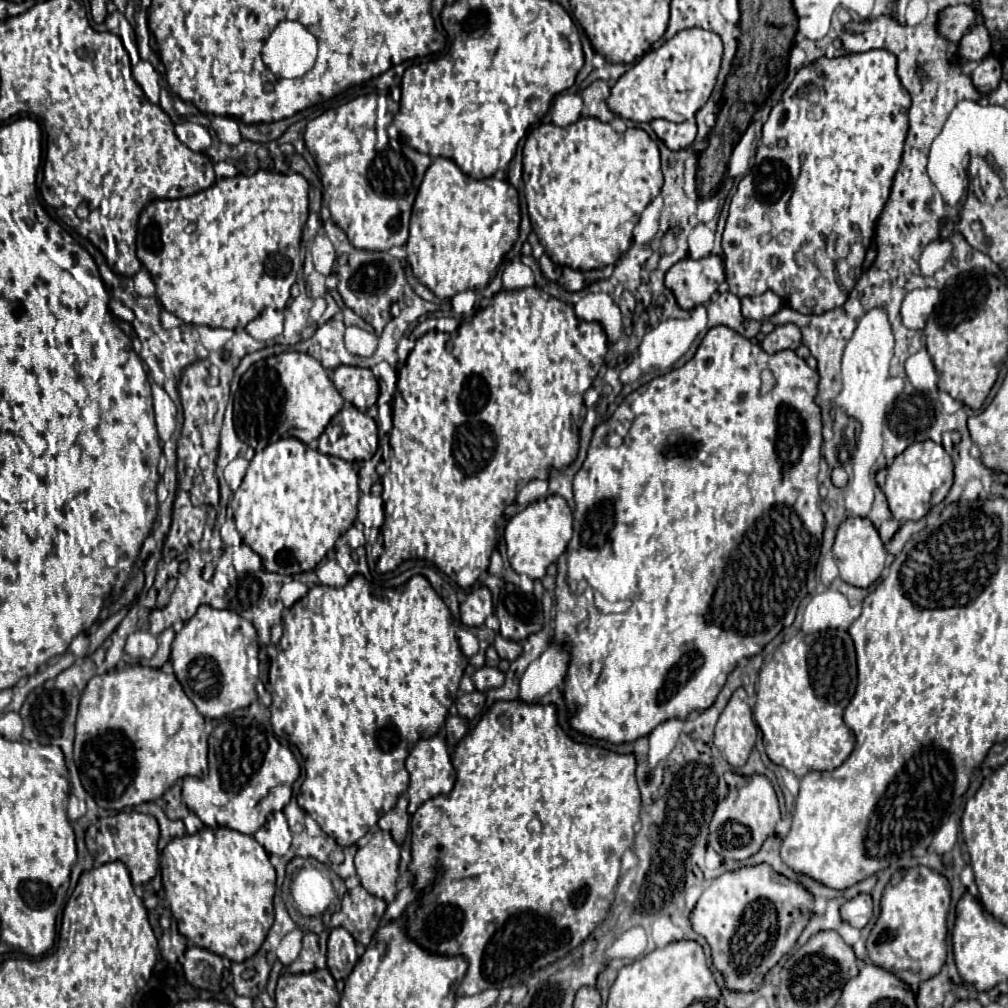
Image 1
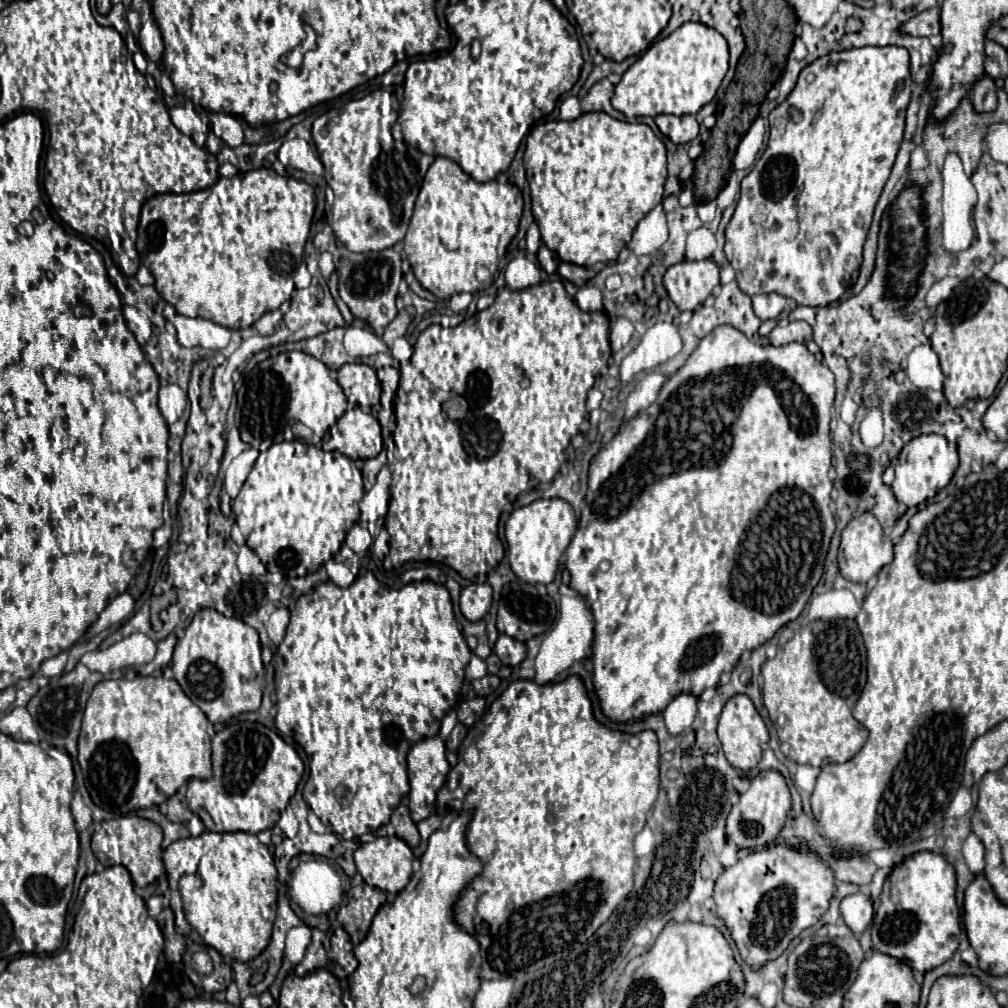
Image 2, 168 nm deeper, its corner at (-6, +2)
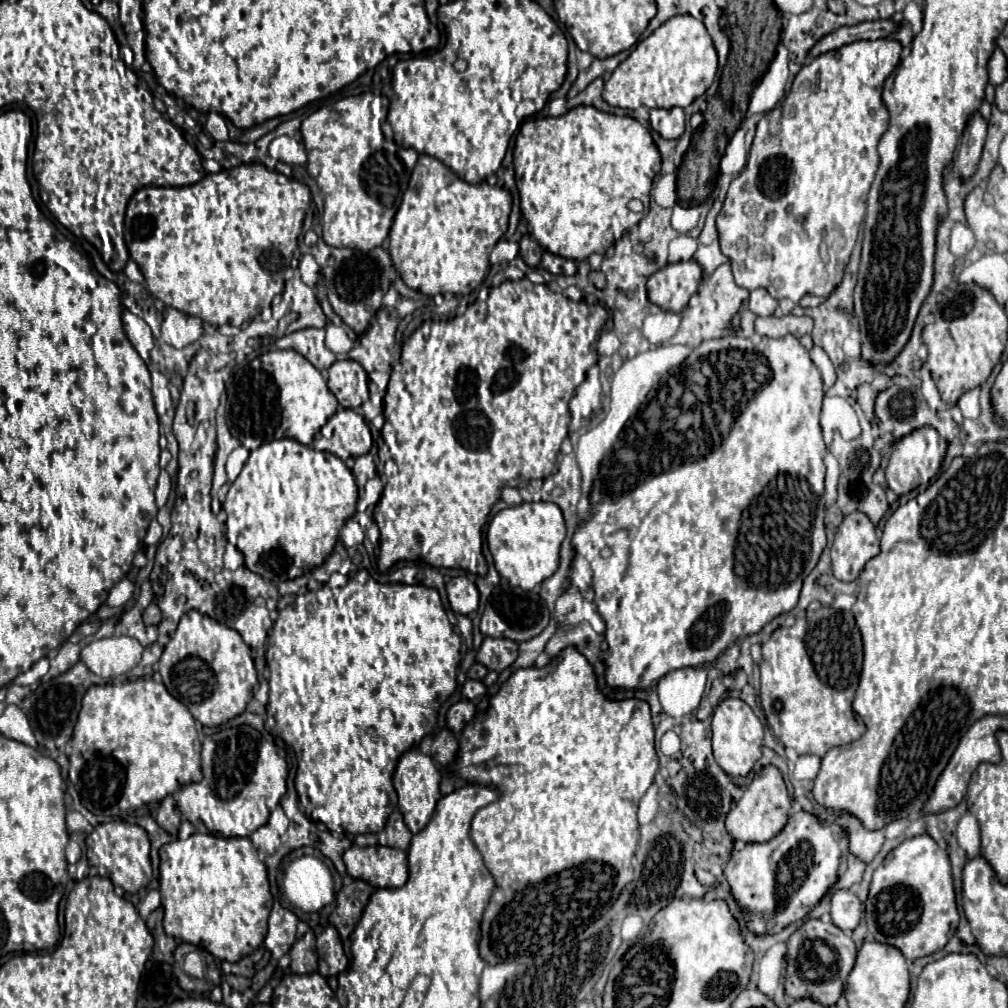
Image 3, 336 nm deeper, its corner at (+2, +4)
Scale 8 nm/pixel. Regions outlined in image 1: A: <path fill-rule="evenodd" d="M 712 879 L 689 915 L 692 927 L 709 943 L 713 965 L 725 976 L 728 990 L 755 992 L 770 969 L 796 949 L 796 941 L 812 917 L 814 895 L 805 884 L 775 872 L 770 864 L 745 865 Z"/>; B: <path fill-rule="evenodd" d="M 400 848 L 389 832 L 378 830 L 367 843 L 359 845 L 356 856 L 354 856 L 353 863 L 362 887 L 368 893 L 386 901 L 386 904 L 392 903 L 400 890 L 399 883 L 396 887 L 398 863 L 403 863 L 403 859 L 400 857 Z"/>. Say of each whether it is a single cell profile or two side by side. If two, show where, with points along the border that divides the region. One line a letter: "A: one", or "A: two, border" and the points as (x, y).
A: one
B: one

